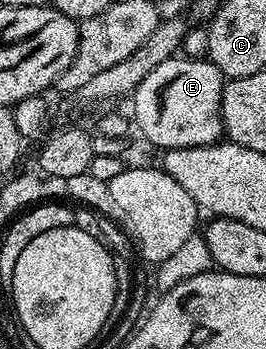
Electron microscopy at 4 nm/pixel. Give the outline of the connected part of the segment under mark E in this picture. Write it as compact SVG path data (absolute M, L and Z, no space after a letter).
M174 57L161 62L133 92L133 123L139 131L163 151L213 145L224 138L221 97L225 76L210 58Z

